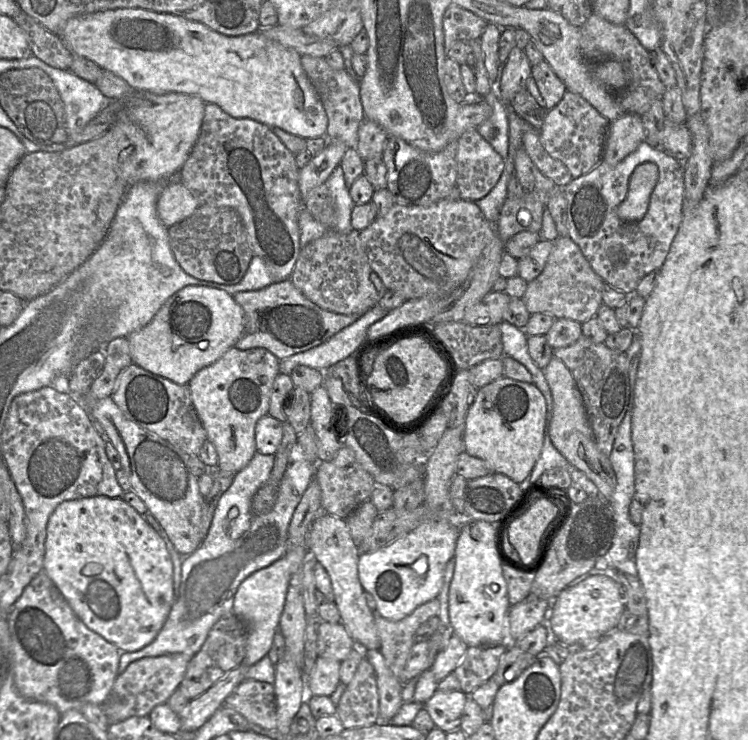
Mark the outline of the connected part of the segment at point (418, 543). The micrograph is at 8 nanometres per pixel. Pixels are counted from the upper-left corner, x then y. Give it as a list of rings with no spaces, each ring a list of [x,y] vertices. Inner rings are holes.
[[[449,522],[424,523],[389,545],[374,552],[360,553],[358,575],[360,583],[376,601],[376,613],[398,621],[410,615],[418,606],[440,594],[447,562],[454,557],[460,527]]]

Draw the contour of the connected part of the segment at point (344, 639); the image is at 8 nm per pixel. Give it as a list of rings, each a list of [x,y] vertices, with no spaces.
[[[321,622],[318,630],[319,657],[342,661],[354,647],[358,647],[343,623]]]

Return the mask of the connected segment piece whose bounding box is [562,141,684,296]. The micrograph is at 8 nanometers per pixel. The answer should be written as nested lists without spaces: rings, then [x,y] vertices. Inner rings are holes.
[[[643,141],[637,149],[618,164],[612,166],[601,160],[590,172],[573,178],[563,188],[566,199],[566,228],[568,237],[580,248],[593,271],[602,280],[627,296],[635,293],[641,279],[653,271],[659,271],[669,253],[671,244],[683,218],[684,175],[682,164],[673,156],[651,147]],[[643,163],[654,163],[658,168],[658,180],[650,195],[645,216],[637,222],[624,222],[617,215],[617,207],[628,192],[629,178],[634,169]]]

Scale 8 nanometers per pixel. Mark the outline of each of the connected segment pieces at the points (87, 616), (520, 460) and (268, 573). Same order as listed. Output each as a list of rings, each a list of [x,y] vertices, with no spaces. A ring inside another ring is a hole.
[[[104,495],[83,497],[60,503],[47,523],[43,571],[58,587],[76,616],[92,631],[114,644],[119,651],[133,652],[150,644],[163,628],[174,603],[173,562],[166,544],[157,531],[122,497]]]
[[[500,377],[478,389],[474,395],[465,418],[464,451],[483,460],[490,472],[503,474],[520,484],[528,478],[539,457],[543,445],[545,418],[545,399],[533,383]]]
[[[307,544],[289,548],[286,554],[274,563],[248,576],[238,587],[234,597],[233,613],[244,622],[248,629],[246,655],[243,664],[251,666],[268,655],[275,633],[280,630],[280,620],[286,600],[287,590],[292,575],[302,568],[304,561],[310,556]]]

